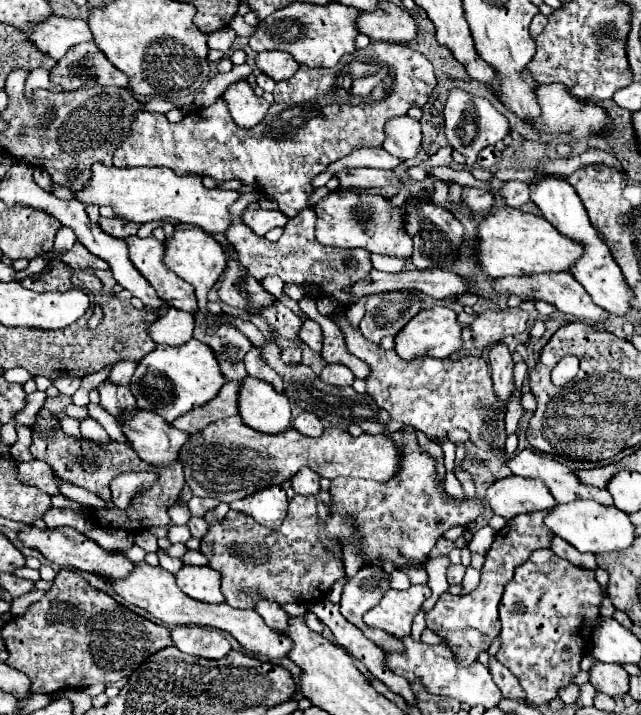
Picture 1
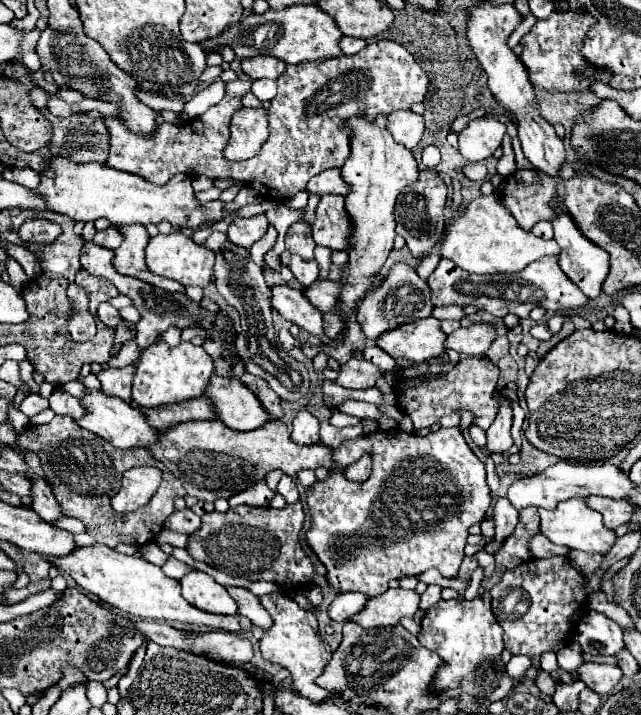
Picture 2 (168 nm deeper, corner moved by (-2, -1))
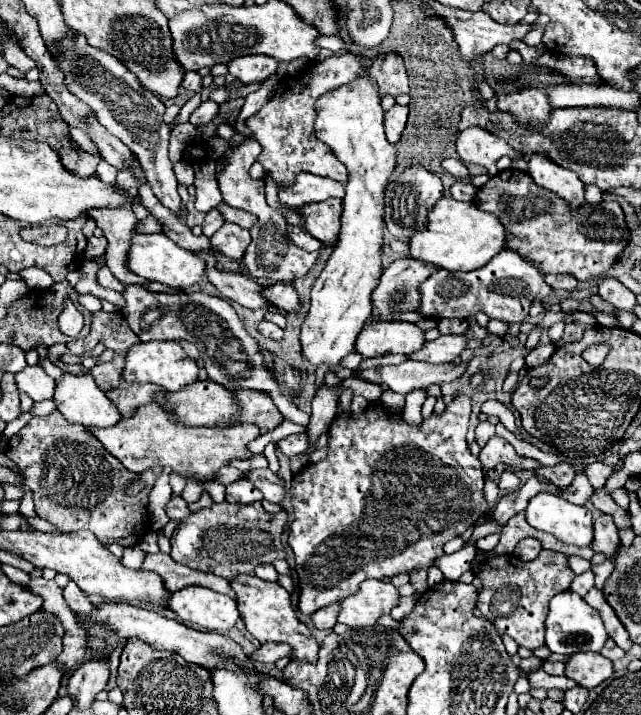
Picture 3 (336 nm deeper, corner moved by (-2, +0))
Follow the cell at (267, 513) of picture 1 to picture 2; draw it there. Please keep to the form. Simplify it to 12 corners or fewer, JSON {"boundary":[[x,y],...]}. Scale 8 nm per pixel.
{"boundary":[[256,481],[250,489],[228,499],[230,507],[270,505],[274,491],[266,481]]}

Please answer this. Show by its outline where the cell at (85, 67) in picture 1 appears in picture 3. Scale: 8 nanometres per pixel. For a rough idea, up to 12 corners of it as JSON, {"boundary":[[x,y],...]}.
{"boundary":[[212,100],[202,102],[190,116],[193,126],[211,122],[219,113]]}

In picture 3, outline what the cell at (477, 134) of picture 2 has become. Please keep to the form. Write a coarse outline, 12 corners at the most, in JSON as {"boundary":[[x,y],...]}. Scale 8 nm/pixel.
{"boundary":[[478,126],[458,134],[456,150],[466,164],[482,164],[491,176],[496,160],[514,152]]}

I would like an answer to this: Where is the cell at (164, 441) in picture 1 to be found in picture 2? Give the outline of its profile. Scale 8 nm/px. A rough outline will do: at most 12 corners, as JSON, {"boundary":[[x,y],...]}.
{"boundary":[[84,389],[74,423],[118,449],[146,447],[156,429],[134,405]]}

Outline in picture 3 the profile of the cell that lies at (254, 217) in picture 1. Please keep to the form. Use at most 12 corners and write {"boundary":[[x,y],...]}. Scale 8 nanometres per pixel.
{"boundary":[[226,222],[212,238],[222,254],[242,260],[250,232]]}

